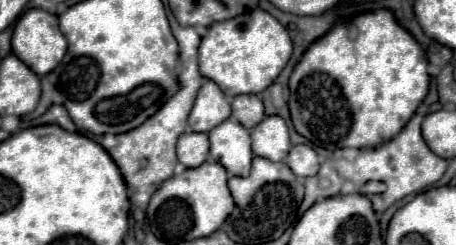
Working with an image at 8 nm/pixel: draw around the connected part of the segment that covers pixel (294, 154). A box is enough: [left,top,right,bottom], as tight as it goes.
[286,145,320,177]

